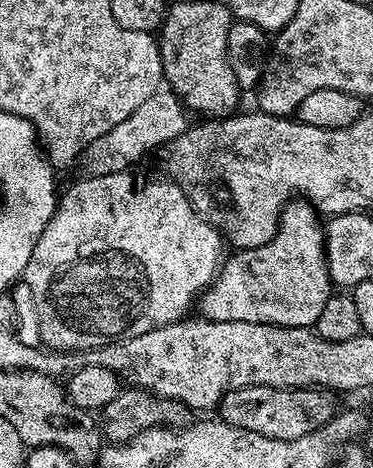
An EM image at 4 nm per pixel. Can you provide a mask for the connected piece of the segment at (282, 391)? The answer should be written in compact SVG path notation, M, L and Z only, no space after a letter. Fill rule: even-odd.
M241 387L229 391L216 408L221 422L236 429L248 429L273 439L295 439L313 431L321 431L327 421L334 418L335 396L326 389L299 387Z

